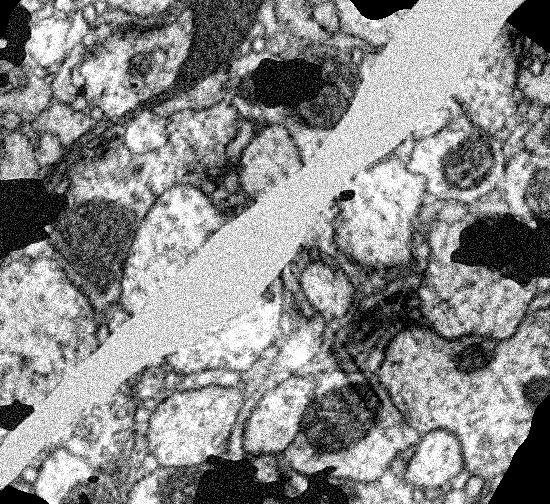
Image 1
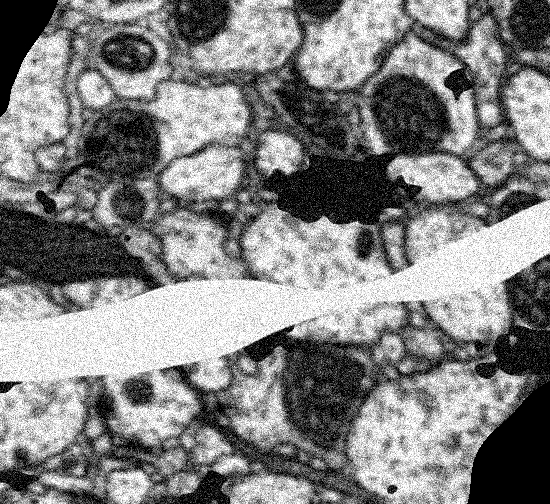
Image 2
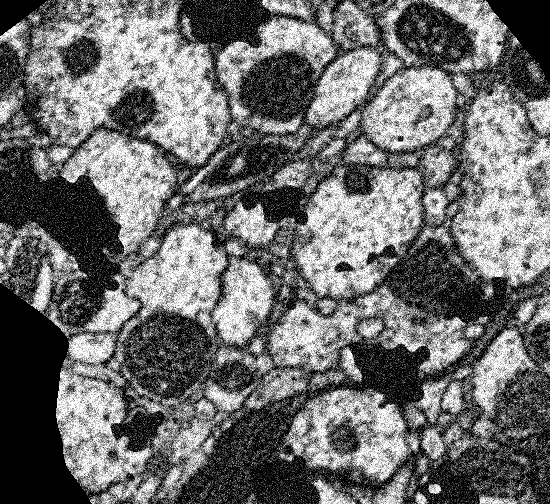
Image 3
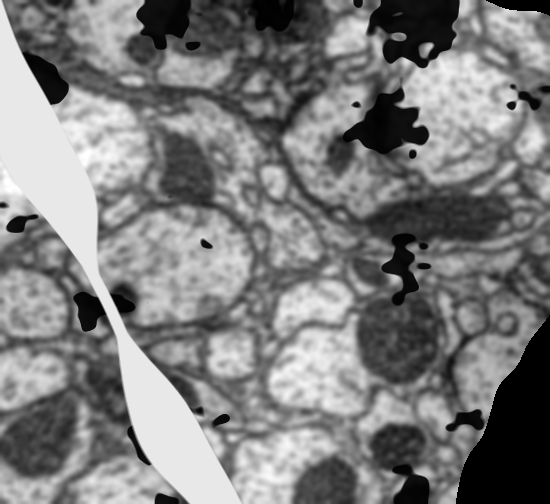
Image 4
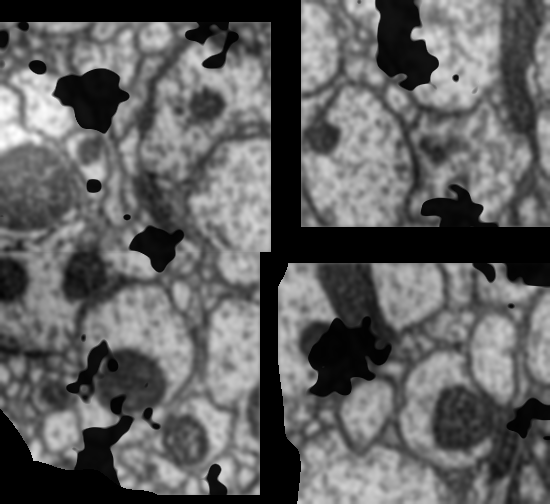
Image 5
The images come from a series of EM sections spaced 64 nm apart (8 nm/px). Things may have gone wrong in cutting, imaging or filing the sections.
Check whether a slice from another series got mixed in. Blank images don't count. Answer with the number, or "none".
none

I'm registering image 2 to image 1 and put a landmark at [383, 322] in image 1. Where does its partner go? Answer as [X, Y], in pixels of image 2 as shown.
[302, 99]

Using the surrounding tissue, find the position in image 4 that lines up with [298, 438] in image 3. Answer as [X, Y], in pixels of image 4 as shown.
[362, 193]

